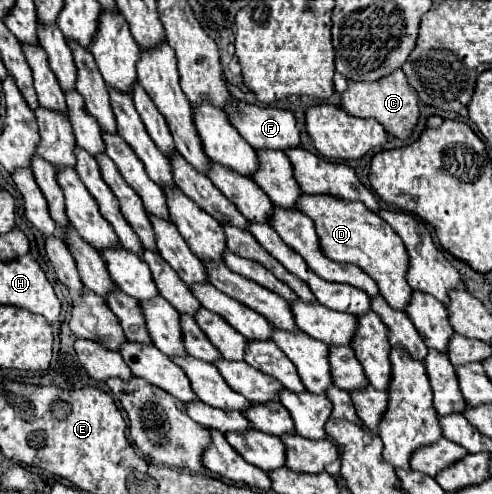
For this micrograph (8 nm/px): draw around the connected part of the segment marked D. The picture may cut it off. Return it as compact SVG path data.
M302 194L298 200L298 210L310 216L316 224L322 252L336 260L360 266L368 276L372 276L380 288L380 294L394 310L406 310L412 298L412 288L408 286L408 252L400 242L400 236L384 222L378 214L366 210L360 202L340 202L332 196L308 196Z

